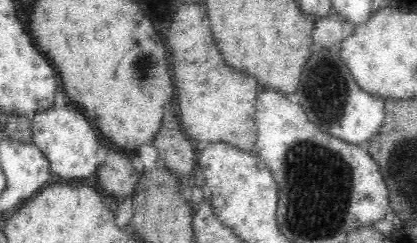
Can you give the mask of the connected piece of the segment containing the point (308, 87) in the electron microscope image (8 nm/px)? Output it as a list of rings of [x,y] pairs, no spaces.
[[[312,43],[311,54],[300,74],[299,88],[289,96],[302,106],[315,126],[323,126],[323,133],[343,139],[353,145],[368,148],[368,142],[377,134],[384,122],[383,99],[373,97],[360,89],[340,56],[340,46],[321,47]]]

